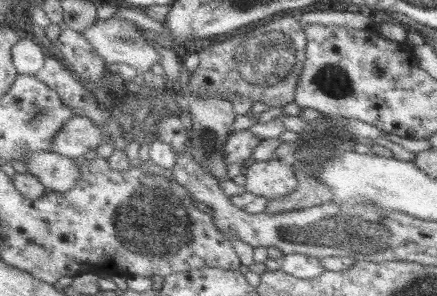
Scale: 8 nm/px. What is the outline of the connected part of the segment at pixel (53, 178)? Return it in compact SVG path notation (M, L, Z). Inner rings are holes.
M41 152L37 156L29 156L25 164L33 175L43 181L47 190L70 191L82 180L80 160L59 153Z

